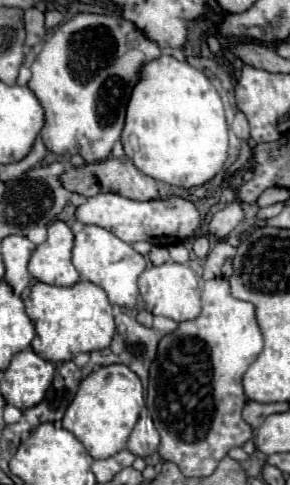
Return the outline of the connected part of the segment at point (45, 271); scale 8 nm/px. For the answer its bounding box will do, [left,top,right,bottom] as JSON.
[29,222,79,286]

